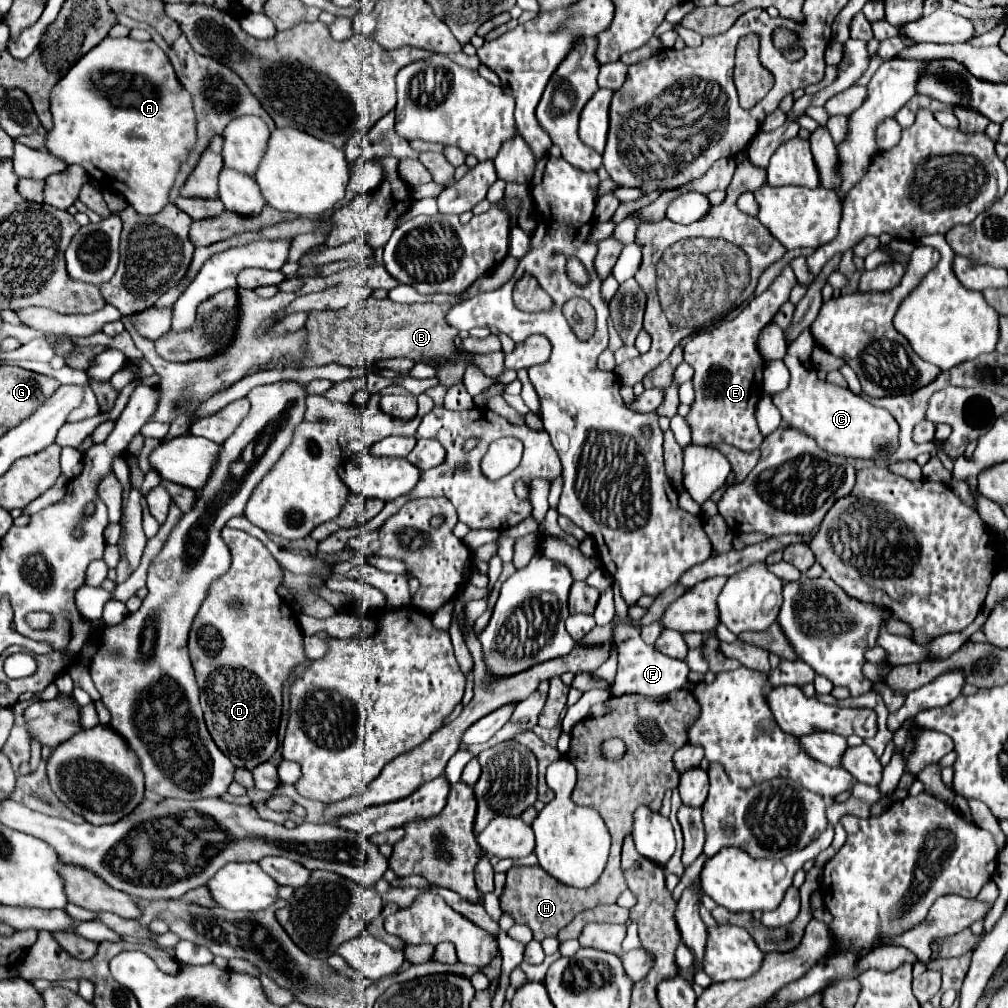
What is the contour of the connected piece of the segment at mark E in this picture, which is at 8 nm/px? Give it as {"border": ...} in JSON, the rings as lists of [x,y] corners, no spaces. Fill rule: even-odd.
{"border":[[[785,267],[783,273],[771,283],[771,287],[755,297],[733,321],[727,321],[719,327],[701,329],[685,343],[685,361],[695,371],[695,401],[691,403],[691,411],[685,417],[687,425],[691,427],[693,443],[729,443],[741,451],[753,451],[761,445],[763,435],[755,421],[755,407],[763,395],[761,379],[765,359],[759,353],[757,341],[759,333],[773,321],[777,309],[789,301],[789,293],[795,285],[797,279],[791,267]]]}

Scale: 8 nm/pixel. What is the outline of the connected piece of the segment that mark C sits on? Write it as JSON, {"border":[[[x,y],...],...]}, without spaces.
{"border":[[[807,327],[801,335],[787,347],[783,363],[791,371],[791,383],[783,393],[773,395],[773,403],[781,411],[783,421],[813,437],[817,445],[831,453],[849,459],[889,459],[899,447],[899,423],[887,409],[875,407],[865,401],[861,395],[855,395],[851,389],[831,385],[817,379],[817,371],[811,363],[813,337]]]}

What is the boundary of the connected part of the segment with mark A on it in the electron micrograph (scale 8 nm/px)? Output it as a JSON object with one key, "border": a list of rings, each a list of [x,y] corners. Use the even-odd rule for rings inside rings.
{"border":[[[105,37],[95,49],[91,49],[91,53],[87,53],[85,57],[81,57],[75,67],[63,77],[63,81],[59,81],[53,91],[51,91],[51,113],[53,113],[53,129],[47,135],[47,149],[49,153],[53,153],[55,157],[61,157],[61,161],[67,161],[69,165],[81,165],[89,177],[93,177],[95,181],[101,183],[101,189],[105,191],[113,191],[117,195],[123,195],[127,199],[127,203],[137,209],[141,215],[153,215],[159,213],[167,203],[169,203],[169,191],[179,175],[179,169],[183,165],[183,161],[187,161],[189,153],[195,147],[195,109],[191,105],[191,95],[187,93],[187,89],[183,89],[183,85],[179,85],[179,79],[175,77],[175,69],[173,65],[167,61],[167,55],[153,43],[153,41],[133,41],[131,37],[121,37],[121,39],[111,39]]]}

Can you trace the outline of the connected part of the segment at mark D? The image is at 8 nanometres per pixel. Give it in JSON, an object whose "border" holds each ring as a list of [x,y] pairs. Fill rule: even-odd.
{"border":[[[223,527],[221,535],[231,551],[233,563],[231,569],[211,585],[193,621],[189,633],[189,655],[201,689],[201,707],[205,713],[207,729],[213,741],[233,761],[235,767],[253,771],[257,765],[269,761],[277,751],[283,685],[295,671],[295,667],[309,659],[305,655],[303,633],[299,629],[297,615],[293,607],[277,595],[277,585],[283,579],[283,567],[259,539],[229,527]]]}

